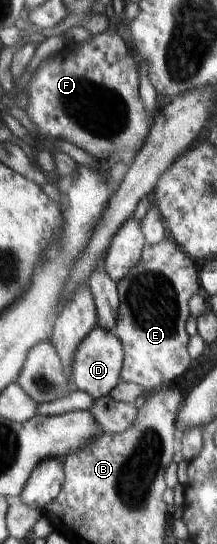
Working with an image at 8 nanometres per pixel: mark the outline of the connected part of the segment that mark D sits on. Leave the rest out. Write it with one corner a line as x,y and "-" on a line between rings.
97,325
81,339
73,351
72,363
70,364
70,378
73,388
87,392
94,399
109,395
119,382
123,359
123,345
114,329

